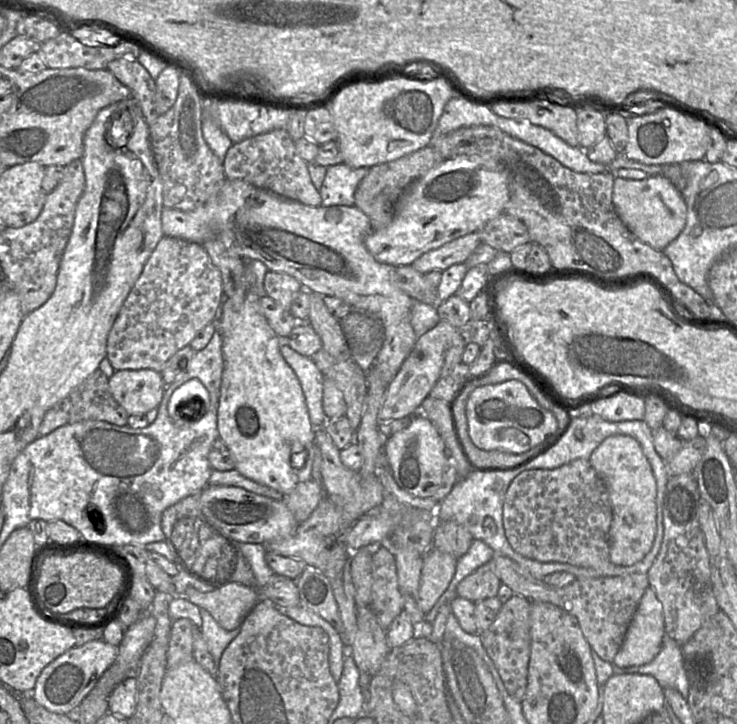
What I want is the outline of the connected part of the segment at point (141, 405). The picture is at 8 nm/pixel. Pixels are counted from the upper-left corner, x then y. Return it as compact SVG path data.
M153 369L117 370L109 377L110 391L129 415L158 407L165 392L160 372Z

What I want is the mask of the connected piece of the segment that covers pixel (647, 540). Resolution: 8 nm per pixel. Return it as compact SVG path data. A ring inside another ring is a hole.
M629 435L605 438L592 452L589 462L604 480L612 507L609 530L609 560L631 566L650 551L656 533L656 480L639 442Z

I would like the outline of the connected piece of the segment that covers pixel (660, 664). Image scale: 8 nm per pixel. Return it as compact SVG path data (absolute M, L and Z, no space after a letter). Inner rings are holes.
M666 633L659 653L649 663L630 667L618 667L612 663L613 674L640 673L653 676L663 689L674 688L685 698L689 693L689 681L685 670L682 645Z

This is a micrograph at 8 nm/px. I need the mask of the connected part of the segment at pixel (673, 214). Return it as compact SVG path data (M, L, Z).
M661 174L650 175L644 180L615 178L612 201L627 228L640 241L656 250L662 251L685 227L687 205L682 193Z

